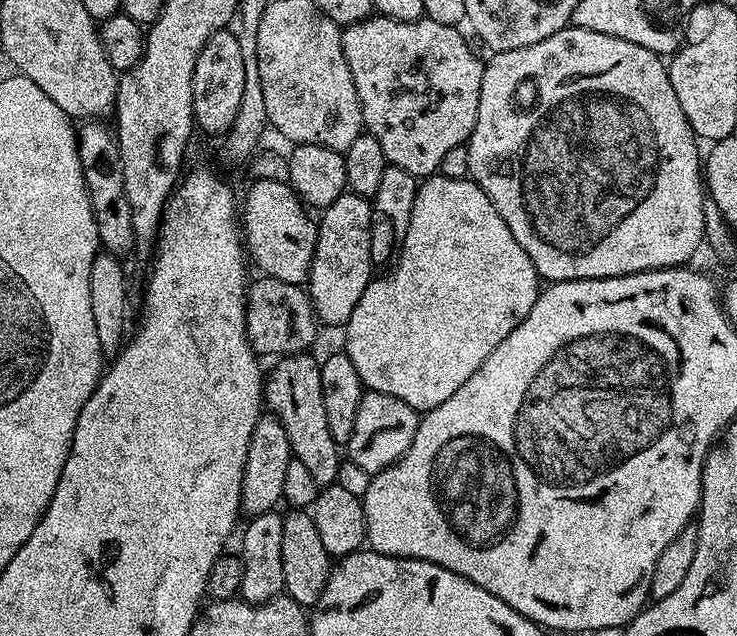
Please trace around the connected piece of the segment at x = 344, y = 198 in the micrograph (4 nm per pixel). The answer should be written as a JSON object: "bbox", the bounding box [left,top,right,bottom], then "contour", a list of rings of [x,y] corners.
{"bbox":[306,191,374,324],"contour":[[[344,191],[328,208],[323,209],[316,230],[316,249],[308,271],[306,291],[312,297],[317,317],[328,324],[347,324],[362,290],[374,279],[372,272],[372,216],[369,197]]]}

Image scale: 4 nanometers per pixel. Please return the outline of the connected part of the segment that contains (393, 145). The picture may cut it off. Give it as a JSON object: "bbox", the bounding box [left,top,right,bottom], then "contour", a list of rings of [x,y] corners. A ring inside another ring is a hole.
{"bbox":[340,14,485,178],"contour":[[[373,14],[366,20],[359,20],[356,24],[349,24],[340,33],[340,45],[346,54],[346,66],[350,66],[350,78],[354,78],[354,86],[358,94],[358,102],[362,106],[362,118],[367,135],[378,138],[378,146],[382,146],[382,154],[386,154],[389,164],[406,170],[411,176],[427,178],[439,169],[442,158],[449,150],[465,147],[474,130],[474,122],[478,122],[478,98],[482,94],[482,74],[484,73],[485,61],[479,60],[472,53],[466,37],[460,33],[459,27],[434,22],[427,18],[421,18],[414,22],[402,22],[392,20],[389,16]]]}

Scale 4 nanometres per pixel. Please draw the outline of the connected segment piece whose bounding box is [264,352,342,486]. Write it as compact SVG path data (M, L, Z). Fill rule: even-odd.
M308 352L277 359L264 381L264 403L267 411L282 422L290 438L294 459L302 462L318 486L336 483L342 463L342 448L334 442L326 422L326 401L322 399L322 374L320 360Z

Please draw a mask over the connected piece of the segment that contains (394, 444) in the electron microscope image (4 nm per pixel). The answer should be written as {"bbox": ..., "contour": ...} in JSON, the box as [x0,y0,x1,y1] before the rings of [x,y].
{"bbox":[346,391,421,474],"contour":[[[365,391],[358,406],[358,414],[354,418],[354,430],[346,445],[347,459],[352,460],[354,466],[362,466],[362,470],[369,474],[386,470],[403,458],[406,450],[410,450],[414,434],[420,425],[420,417],[421,413],[390,394]]]}

